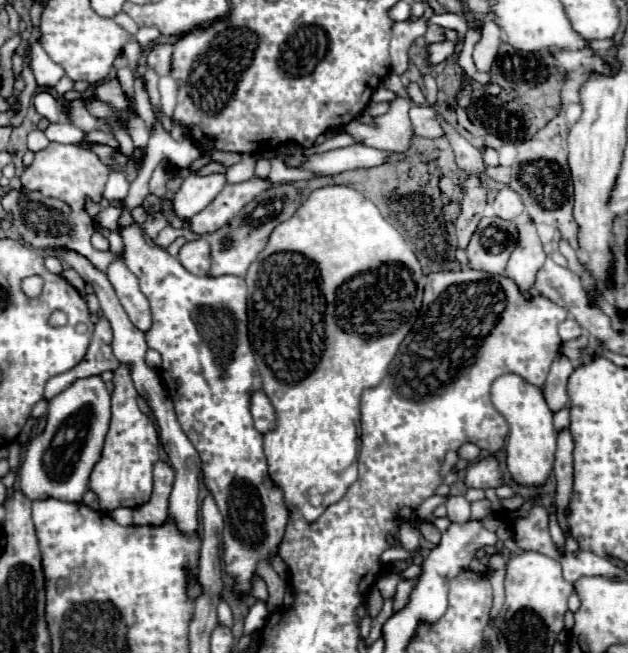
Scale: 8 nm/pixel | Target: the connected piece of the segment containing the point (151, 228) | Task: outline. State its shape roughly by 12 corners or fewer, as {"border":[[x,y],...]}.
{"border":[[149,214],[143,222],[151,238],[159,230],[169,226],[169,218],[165,214]]}

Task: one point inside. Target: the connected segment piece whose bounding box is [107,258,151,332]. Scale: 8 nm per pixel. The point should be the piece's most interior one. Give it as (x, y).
(125, 284)

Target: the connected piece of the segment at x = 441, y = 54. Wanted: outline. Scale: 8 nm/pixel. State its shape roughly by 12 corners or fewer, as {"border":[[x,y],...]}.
{"border":[[443,28],[443,42],[427,46],[427,64],[443,64],[455,54],[457,32]]}

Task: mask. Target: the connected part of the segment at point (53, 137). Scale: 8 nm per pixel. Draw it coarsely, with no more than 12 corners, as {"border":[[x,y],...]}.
{"border":[[67,120],[49,124],[45,136],[51,142],[79,144],[83,130]]}

